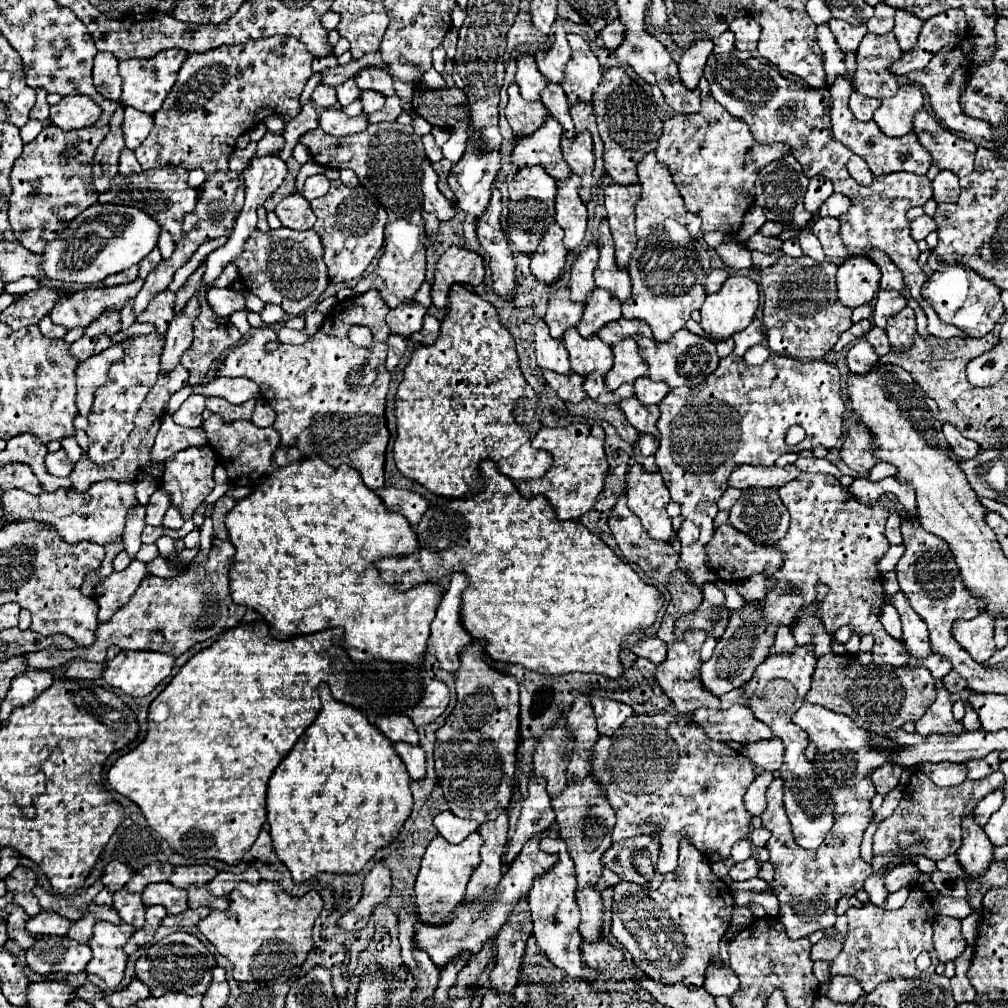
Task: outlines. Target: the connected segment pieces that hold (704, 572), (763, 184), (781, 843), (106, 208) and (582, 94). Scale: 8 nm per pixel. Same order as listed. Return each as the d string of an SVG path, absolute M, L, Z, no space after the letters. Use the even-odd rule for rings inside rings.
M731 354L727 358L723 358L715 370L715 374L711 374L705 382L701 382L699 386L695 388L673 388L659 404L661 408L661 418L657 422L657 428L661 432L659 436L659 450L655 454L655 460L657 460L657 468L659 468L659 474L663 476L669 492L671 492L671 498L675 502L681 504L681 516L683 516L683 526L679 530L679 542L681 542L681 552L679 552L679 570L683 570L687 576L689 576L689 582L693 582L695 586L703 586L703 584L709 584L709 582L719 582L719 576L715 574L715 570L711 570L707 566L707 554L705 554L705 544L713 538L713 518L717 514L717 500L723 496L723 492L727 490L727 478L731 476L731 472L741 466L741 464L753 464L753 466L773 466L775 460L785 454L785 452L801 452L801 450L813 450L815 446L825 446L825 448L835 448L837 440L841 438L841 426L843 426L843 414L845 414L845 402L841 398L841 374L837 370L835 364L829 364L829 362L823 362L823 360L811 360L811 362L801 362L797 358L789 358L789 356L779 356L779 354L771 354L769 360L761 366L749 366L743 358ZM793 424L799 424L805 428L807 432L807 438L799 444L799 446L789 446L785 442L785 432L789 426Z
M783 156L781 160L771 162L769 166L763 168L761 178L755 182L755 204L759 204L767 216L767 220L773 222L783 222L789 230L801 230L807 228L807 224L813 220L813 214L803 208L803 196L807 192L809 180L805 178L799 162L793 156Z
M803 702L801 708L793 714L793 722L809 734L809 742L819 748L813 766L823 774L823 786L833 794L835 804L835 824L827 834L819 850L803 850L797 846L791 834L791 824L783 806L783 780L775 778L767 788L767 810L761 814L763 828L771 832L767 850L771 854L769 862L775 868L773 894L779 900L779 920L785 926L785 932L791 940L807 938L817 930L831 928L835 924L835 906L843 896L855 896L867 876L871 866L861 858L859 846L863 832L867 830L873 810L869 800L869 774L889 762L893 748L869 748L867 742L871 732L855 726L851 718Z
M95 204L83 210L77 218L67 224L67 230L51 242L39 262L41 278L77 282L77 284L97 284L103 278L117 274L121 270L139 264L155 246L161 226L137 210L135 206L123 204Z
M569 32L567 42L569 42L573 54L565 66L565 74L563 74L563 82L561 82L565 96L567 96L569 104L591 102L593 90L597 88L603 70L599 66L599 60L591 52L589 44L581 36Z

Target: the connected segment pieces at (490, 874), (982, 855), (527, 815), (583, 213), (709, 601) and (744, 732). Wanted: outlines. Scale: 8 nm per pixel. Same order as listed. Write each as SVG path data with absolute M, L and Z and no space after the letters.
M505 810L499 814L497 820L485 822L479 826L479 834L483 836L485 844L481 846L481 864L473 872L467 884L467 898L465 902L479 902L487 890L495 890L499 884L501 872L501 856L507 846L507 832L509 832L509 812Z
M973 816L963 818L963 844L961 844L961 848L957 850L955 856L957 856L957 862L961 864L961 868L965 870L965 874L967 874L969 878L979 878L979 876L983 876L983 874L987 872L991 860L993 860L993 844L989 842L985 830L975 824L975 818L973 818Z
M533 770L529 772L529 794L523 800L521 816L515 826L515 834L509 840L507 852L503 856L503 864L509 866L525 846L527 840L535 838L537 834L549 830L555 824L555 810L549 804L549 794L545 790L543 778L537 778Z
M571 174L567 182L557 184L555 220L565 230L563 244L567 250L577 250L587 228L587 208L579 198L579 186L581 178L577 174Z
M717 584L703 586L703 604L699 610L687 614L687 618L681 618L677 622L677 632L683 636L683 632L697 628L711 634L715 640L723 636L723 630L727 628L727 618L731 616L731 610L725 606L725 596L717 588Z
M735 704L729 710L699 708L693 712L693 718L713 740L737 740L741 744L751 744L773 738L771 728L759 722L749 706Z

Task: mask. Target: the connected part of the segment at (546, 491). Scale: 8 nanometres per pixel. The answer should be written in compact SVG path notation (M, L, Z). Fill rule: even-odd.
M569 424L565 428L541 428L533 438L533 448L543 448L553 454L553 466L537 480L523 480L517 490L525 496L543 494L551 506L557 510L559 520L577 520L581 514L589 512L601 494L605 474L609 470L605 450L605 434L597 424Z

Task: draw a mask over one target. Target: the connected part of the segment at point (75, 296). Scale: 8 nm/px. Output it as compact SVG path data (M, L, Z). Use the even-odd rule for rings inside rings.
M137 278L131 284L121 284L121 286L113 286L113 288L101 286L101 288L87 288L81 292L73 292L69 298L59 302L51 310L49 318L55 324L61 324L69 330L75 326L87 328L105 310L117 308L117 306L125 304L127 300L135 298L135 294L141 290L141 286L143 286L143 280Z

